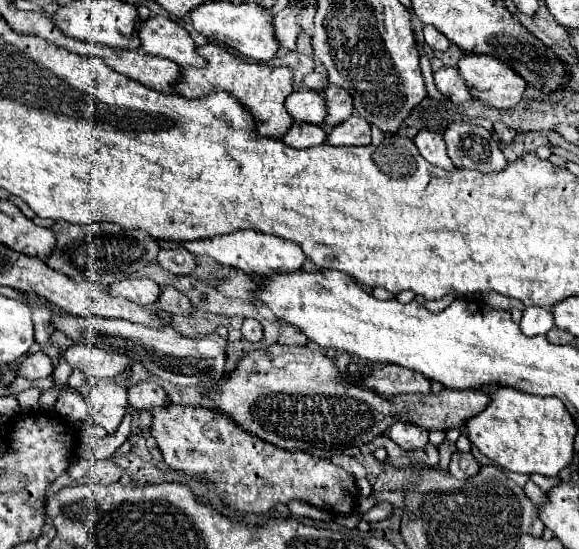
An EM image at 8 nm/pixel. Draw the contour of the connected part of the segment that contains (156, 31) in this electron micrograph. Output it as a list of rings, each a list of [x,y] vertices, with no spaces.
[[[151,16],[145,20],[139,28],[141,48],[147,54],[163,56],[173,60],[175,64],[187,68],[205,68],[209,62],[205,62],[197,54],[197,44],[191,38],[191,34],[181,26],[179,22],[173,22],[167,16]]]

